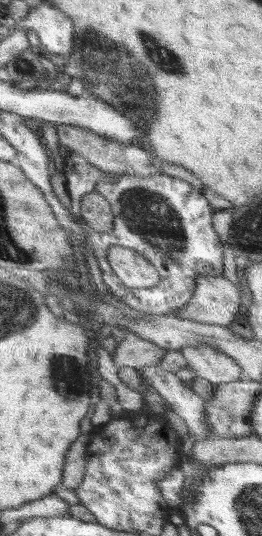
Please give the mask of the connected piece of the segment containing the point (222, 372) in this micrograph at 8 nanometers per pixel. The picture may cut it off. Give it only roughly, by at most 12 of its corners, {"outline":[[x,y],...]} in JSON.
{"outline":[[207,345],[179,350],[210,384],[244,378],[229,356]]}

